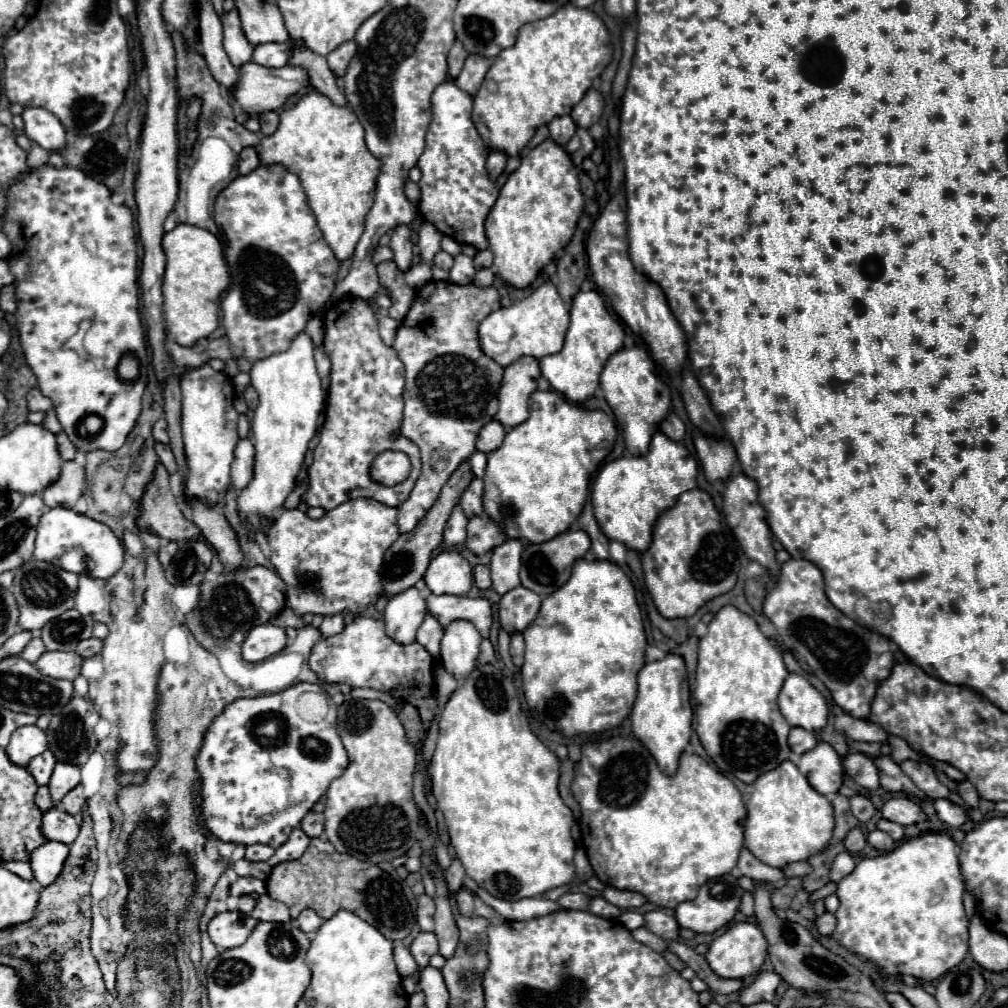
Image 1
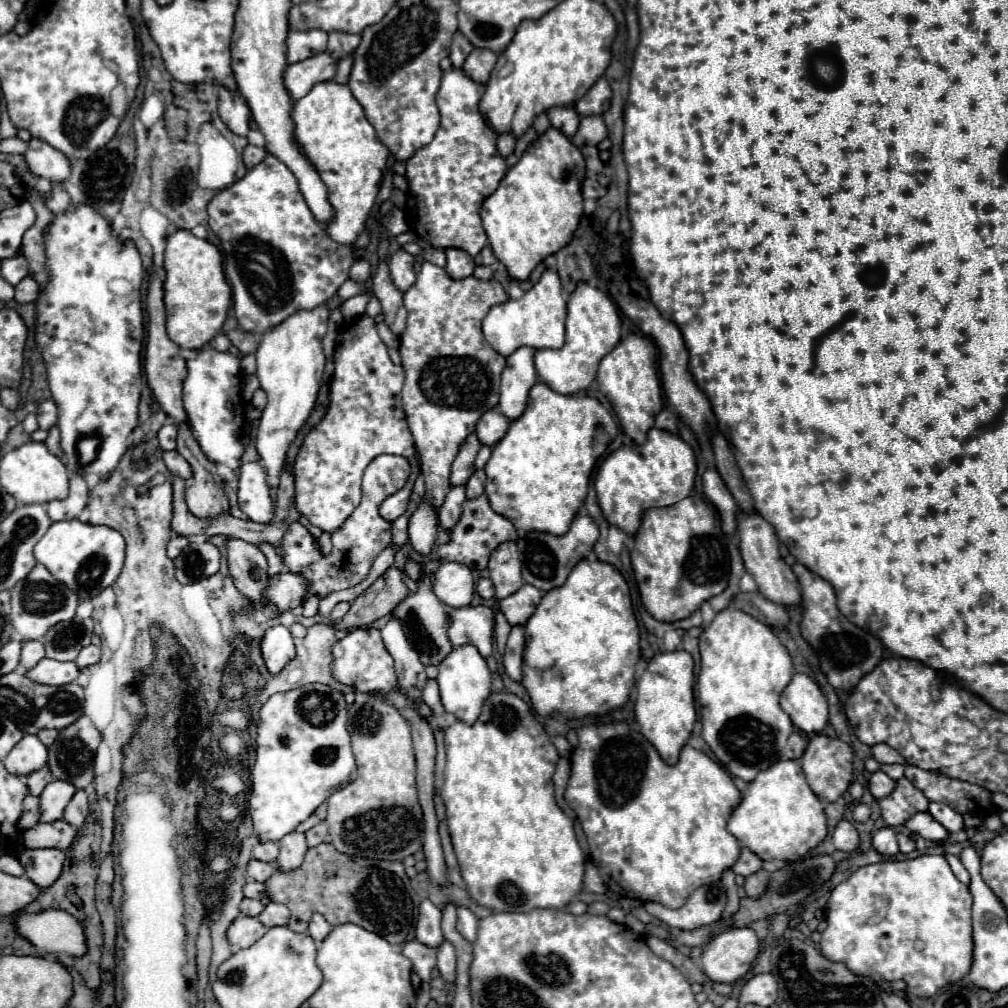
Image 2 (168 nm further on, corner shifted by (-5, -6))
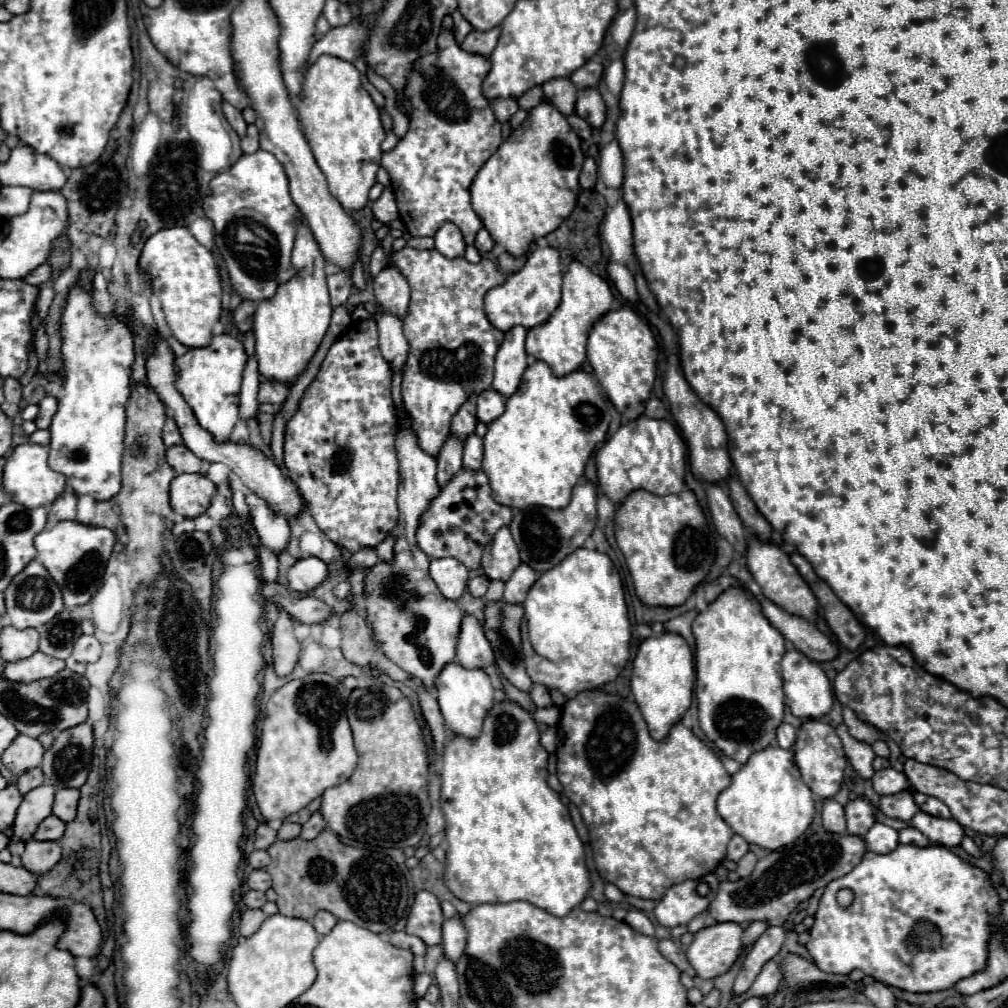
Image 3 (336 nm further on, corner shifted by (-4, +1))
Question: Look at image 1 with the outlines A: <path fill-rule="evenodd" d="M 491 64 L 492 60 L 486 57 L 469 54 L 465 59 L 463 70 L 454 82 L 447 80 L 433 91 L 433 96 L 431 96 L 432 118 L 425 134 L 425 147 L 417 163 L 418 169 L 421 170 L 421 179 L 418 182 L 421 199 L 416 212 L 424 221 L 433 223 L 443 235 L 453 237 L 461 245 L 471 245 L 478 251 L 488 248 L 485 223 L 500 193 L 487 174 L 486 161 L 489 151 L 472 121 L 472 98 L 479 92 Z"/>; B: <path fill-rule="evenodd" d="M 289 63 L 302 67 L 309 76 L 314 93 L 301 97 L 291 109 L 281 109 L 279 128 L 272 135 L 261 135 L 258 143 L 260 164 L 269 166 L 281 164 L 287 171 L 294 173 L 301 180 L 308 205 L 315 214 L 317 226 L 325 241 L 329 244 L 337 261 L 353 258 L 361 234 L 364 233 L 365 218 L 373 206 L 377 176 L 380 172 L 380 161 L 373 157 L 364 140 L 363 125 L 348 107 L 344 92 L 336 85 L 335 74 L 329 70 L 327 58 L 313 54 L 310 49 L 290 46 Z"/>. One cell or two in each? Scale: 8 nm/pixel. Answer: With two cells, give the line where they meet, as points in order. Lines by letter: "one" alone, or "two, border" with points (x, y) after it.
A: two, border (454, 81), (463, 90), (472, 97)
B: two, border (315, 90), (324, 94), (334, 104), (347, 106)

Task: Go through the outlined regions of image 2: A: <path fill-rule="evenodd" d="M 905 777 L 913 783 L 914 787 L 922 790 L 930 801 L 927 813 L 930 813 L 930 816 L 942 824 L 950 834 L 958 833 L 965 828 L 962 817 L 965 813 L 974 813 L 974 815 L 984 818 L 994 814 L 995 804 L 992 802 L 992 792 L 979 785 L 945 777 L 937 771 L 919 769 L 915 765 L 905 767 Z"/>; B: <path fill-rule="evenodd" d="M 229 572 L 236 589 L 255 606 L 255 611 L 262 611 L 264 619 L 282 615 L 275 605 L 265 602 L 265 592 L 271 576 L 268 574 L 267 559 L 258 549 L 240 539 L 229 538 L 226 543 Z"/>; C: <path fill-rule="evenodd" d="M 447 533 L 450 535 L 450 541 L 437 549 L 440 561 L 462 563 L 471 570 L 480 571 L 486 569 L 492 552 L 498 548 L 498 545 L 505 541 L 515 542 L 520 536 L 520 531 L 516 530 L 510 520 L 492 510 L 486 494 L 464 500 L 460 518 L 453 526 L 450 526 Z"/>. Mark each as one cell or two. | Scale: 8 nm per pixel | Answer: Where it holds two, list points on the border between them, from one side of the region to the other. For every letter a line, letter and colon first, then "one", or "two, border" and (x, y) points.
A: two, border (930, 802), (943, 802), (962, 815)
B: one
C: one

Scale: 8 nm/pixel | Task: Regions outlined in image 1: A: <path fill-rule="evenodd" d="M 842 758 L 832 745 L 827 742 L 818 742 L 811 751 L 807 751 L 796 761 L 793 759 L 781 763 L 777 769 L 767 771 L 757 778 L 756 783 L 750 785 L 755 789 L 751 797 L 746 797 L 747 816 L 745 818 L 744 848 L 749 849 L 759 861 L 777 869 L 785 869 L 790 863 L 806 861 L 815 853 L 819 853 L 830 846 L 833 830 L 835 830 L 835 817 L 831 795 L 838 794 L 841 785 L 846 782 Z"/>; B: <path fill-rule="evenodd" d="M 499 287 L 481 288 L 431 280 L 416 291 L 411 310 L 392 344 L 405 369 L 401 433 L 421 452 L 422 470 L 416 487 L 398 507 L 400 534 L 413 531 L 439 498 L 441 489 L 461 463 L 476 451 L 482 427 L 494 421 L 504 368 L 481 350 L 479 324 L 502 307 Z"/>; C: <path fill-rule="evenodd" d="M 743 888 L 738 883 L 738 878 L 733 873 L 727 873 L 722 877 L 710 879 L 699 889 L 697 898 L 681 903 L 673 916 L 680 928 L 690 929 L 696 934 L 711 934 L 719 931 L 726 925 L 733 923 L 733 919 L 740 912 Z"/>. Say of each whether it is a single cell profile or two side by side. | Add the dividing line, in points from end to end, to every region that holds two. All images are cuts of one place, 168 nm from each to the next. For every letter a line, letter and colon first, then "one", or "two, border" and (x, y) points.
A: two, border (795, 761), (795, 766), (809, 784), (818, 792), (829, 797)
B: one
C: one

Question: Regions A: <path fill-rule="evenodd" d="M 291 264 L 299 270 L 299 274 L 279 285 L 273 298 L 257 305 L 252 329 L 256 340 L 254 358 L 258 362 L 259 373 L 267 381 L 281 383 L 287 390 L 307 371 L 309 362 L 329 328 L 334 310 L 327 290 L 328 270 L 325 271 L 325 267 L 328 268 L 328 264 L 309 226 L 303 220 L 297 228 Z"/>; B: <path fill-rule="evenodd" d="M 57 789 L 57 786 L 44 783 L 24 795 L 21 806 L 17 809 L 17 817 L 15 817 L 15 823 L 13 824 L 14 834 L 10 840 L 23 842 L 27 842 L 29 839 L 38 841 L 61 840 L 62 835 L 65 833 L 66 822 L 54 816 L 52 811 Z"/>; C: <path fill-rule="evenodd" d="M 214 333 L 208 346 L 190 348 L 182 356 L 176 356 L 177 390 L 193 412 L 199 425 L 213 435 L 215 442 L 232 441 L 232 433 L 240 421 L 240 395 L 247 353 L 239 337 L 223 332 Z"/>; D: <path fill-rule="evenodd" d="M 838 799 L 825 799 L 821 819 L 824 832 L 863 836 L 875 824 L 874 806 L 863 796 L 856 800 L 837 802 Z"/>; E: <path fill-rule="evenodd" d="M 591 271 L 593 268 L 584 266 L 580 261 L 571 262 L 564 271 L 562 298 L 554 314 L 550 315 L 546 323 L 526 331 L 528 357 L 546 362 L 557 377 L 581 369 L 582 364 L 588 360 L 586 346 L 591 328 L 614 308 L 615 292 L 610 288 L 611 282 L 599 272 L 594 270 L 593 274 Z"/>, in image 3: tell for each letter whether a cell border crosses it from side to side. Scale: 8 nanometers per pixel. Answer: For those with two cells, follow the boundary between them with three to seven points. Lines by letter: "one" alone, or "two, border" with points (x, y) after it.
A: one
B: two, border (52, 815), (49, 815), (34, 830), (30, 836), (31, 838)
C: one
D: two, border (844, 804), (845, 828), (848, 832)
E: one

